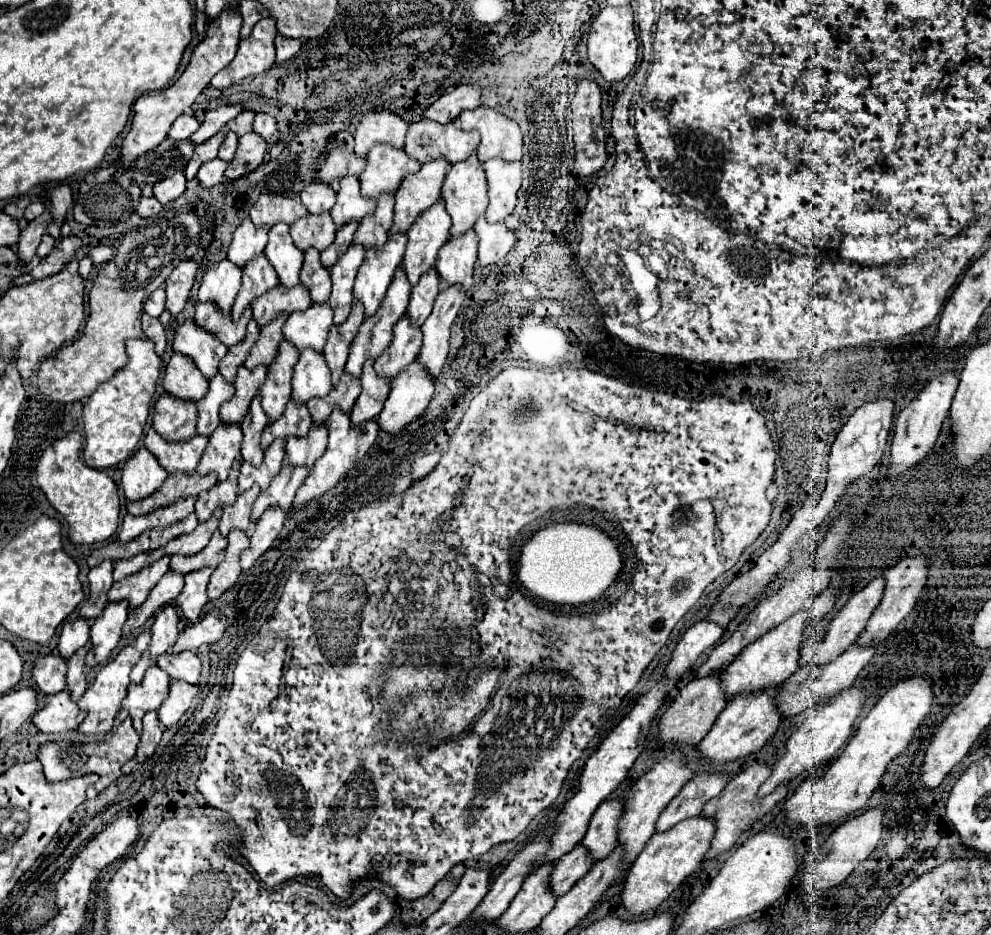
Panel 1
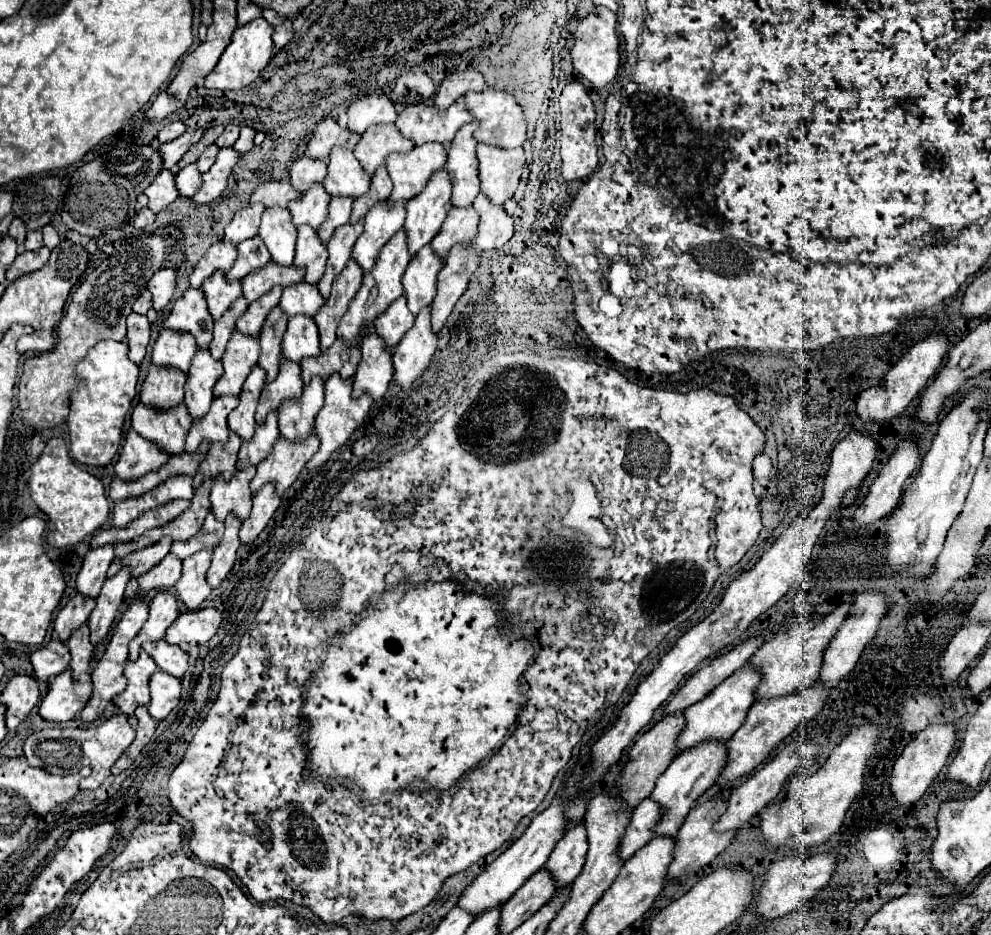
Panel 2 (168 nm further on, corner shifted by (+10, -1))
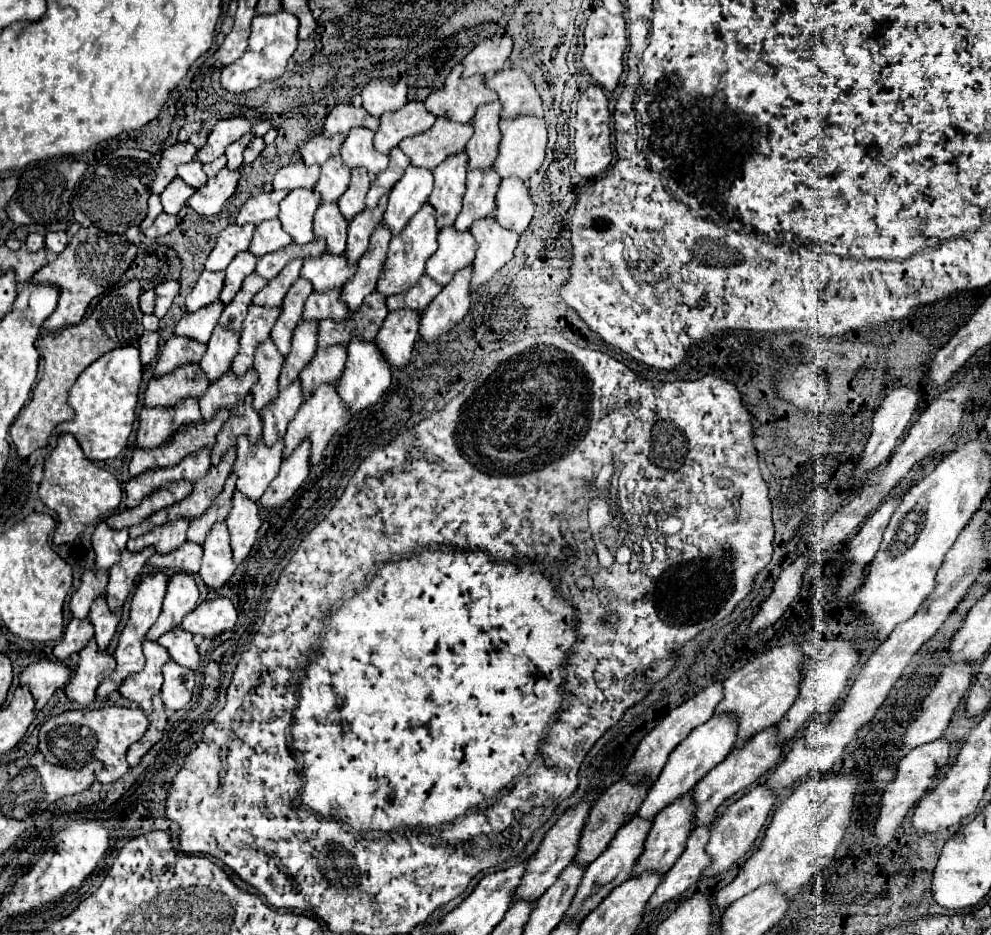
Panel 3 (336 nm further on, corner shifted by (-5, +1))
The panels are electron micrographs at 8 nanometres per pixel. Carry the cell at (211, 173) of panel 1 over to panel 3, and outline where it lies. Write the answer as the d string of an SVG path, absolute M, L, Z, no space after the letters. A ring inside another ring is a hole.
M191 161L191 163L185 163L177 169L177 175L193 189L199 189L203 183L207 183L207 175L203 171L203 165L199 161Z

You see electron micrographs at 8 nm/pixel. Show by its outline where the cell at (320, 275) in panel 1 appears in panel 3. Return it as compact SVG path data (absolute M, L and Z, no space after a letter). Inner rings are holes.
M337 203L319 205L313 223L315 239L323 239L327 243L327 253L343 255L345 239L347 239L347 221L339 213Z

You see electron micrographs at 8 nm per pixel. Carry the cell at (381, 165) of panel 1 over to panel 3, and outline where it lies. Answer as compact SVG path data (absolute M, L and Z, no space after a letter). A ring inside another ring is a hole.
M407 103L399 111L381 115L379 131L375 133L375 149L383 155L389 155L393 147L397 147L405 137L421 135L431 129L435 117L425 109L423 103Z

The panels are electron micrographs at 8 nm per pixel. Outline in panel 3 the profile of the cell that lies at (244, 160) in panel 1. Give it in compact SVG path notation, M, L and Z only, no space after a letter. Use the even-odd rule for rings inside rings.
M223 167L213 179L207 181L205 187L197 189L189 199L187 199L187 205L191 209L195 209L199 215L203 217L209 217L209 215L217 215L225 201L235 193L235 187L237 187L237 181L239 181L241 173L239 169L231 171L227 167Z

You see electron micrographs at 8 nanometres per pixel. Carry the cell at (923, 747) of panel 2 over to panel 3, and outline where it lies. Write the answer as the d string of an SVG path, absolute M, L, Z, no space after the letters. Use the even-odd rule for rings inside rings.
M937 739L937 741L911 749L899 761L897 777L893 783L887 785L887 789L883 791L883 799L881 799L881 813L877 817L877 827L875 827L875 841L877 841L879 849L885 847L895 837L895 831L897 831L899 823L905 819L905 815L909 813L909 809L913 809L917 805L917 801L933 787L939 773L947 767L949 755L951 755L951 743L945 739Z

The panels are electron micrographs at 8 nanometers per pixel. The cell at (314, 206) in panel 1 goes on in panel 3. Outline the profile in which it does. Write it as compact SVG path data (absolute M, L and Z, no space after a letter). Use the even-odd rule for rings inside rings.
M335 135L335 137L313 137L301 147L301 157L303 163L307 165L323 165L331 155L339 155L341 145L345 141L345 135Z

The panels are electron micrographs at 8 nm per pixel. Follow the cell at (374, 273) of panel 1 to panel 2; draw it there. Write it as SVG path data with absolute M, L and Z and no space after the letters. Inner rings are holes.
M388 199L378 201L368 211L364 219L364 233L354 245L352 257L362 265L364 271L372 269L376 255L390 241L390 237L404 225L406 219L406 201L390 203Z

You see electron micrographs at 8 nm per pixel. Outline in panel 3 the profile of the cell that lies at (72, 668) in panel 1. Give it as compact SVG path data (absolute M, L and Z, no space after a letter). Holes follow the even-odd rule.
M95 599L95 603L91 605L91 613L89 613L89 621L93 623L95 629L95 643L99 647L99 651L105 651L117 631L117 623L119 617L113 615L105 603L105 599Z

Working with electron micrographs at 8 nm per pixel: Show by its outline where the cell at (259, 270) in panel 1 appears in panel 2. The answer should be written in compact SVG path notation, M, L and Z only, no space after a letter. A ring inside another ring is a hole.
M256 235L252 239L246 239L238 245L238 259L234 261L234 267L228 271L228 279L242 279L252 269L260 269L260 265L266 265L270 259L270 253L264 245L264 241Z

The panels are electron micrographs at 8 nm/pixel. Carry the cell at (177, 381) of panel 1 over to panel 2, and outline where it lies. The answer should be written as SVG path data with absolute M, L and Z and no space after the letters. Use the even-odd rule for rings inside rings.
M162 329L160 337L154 343L152 361L158 365L172 365L176 369L188 371L192 353L196 353L196 349L198 347L192 333Z

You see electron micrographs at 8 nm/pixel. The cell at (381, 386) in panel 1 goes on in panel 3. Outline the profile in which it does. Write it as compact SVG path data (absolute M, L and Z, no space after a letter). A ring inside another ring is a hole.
M395 311L385 317L375 343L391 369L401 369L409 363L417 329L419 315L415 311Z

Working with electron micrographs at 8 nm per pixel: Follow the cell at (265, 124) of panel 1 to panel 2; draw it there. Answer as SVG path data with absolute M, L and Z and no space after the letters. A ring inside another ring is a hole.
M242 127L242 131L240 131L240 137L238 137L238 141L234 143L234 149L236 149L240 155L248 153L248 151L254 147L254 143L252 143L254 135L256 135L256 131L254 131L252 127Z

